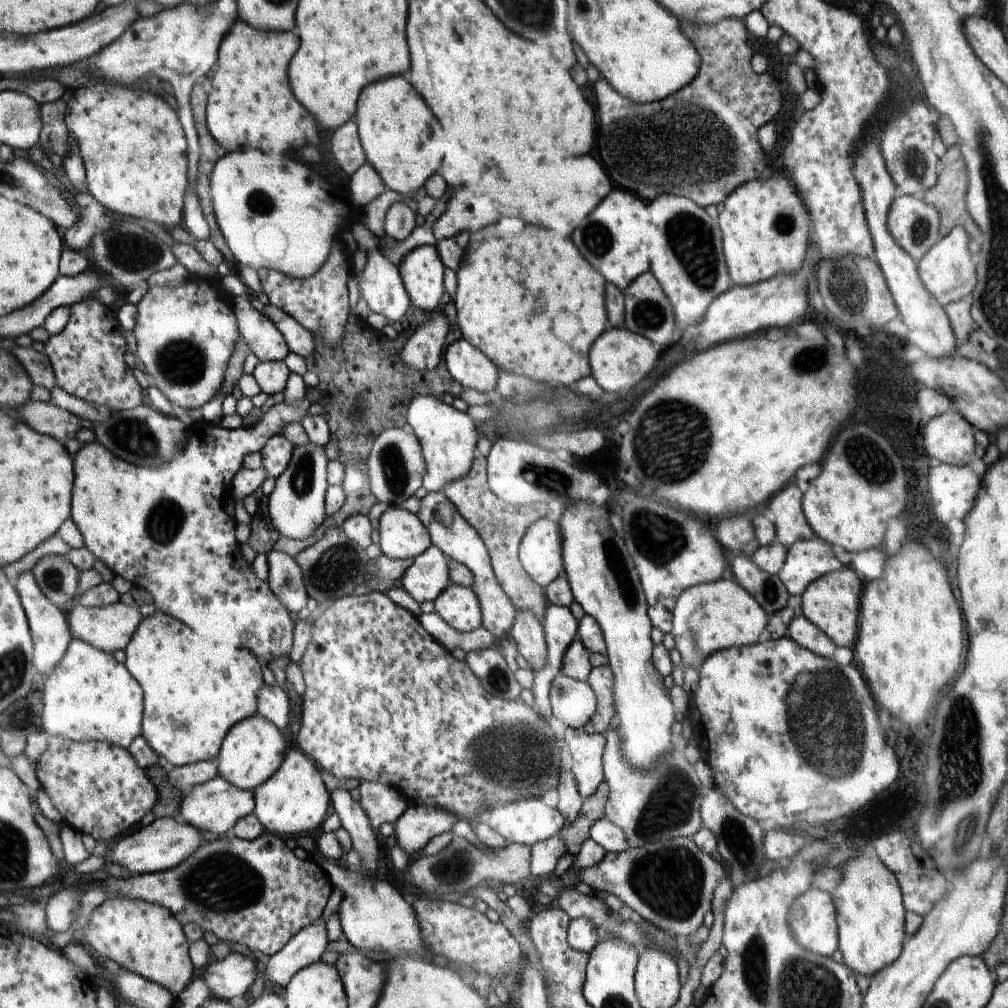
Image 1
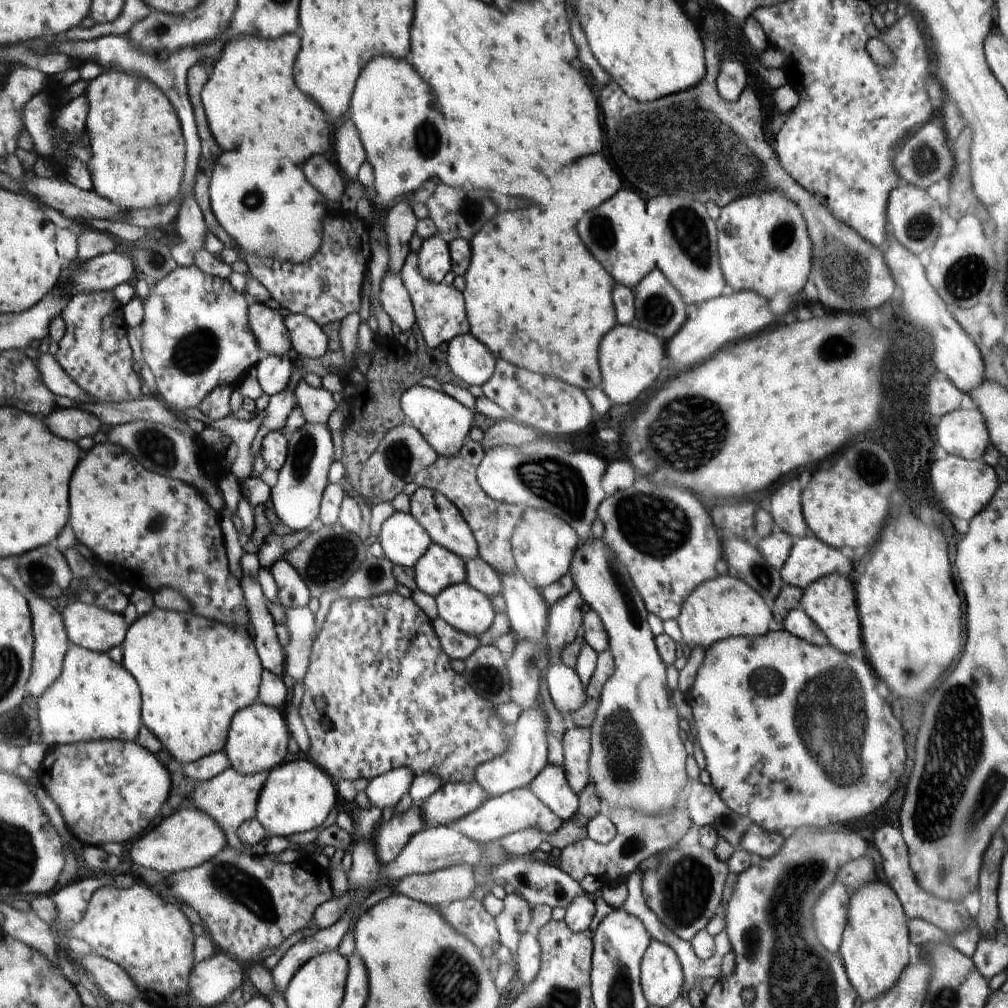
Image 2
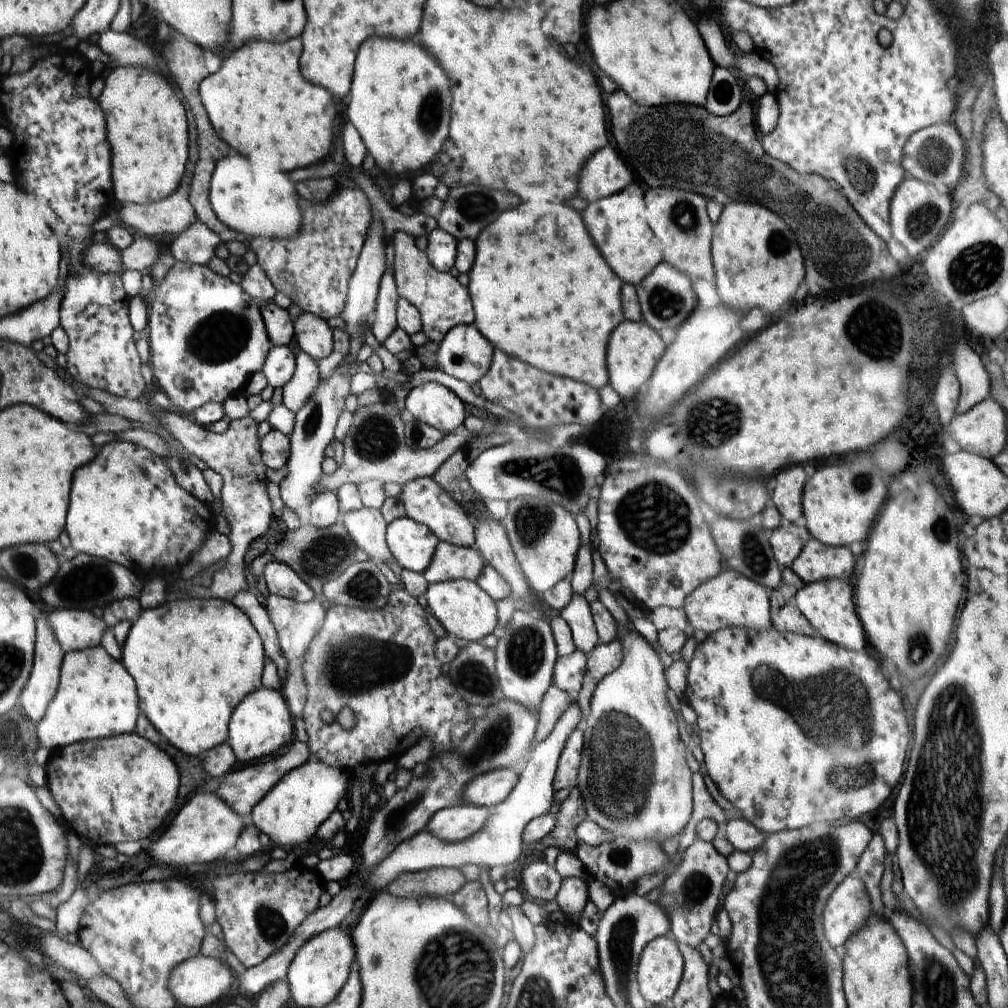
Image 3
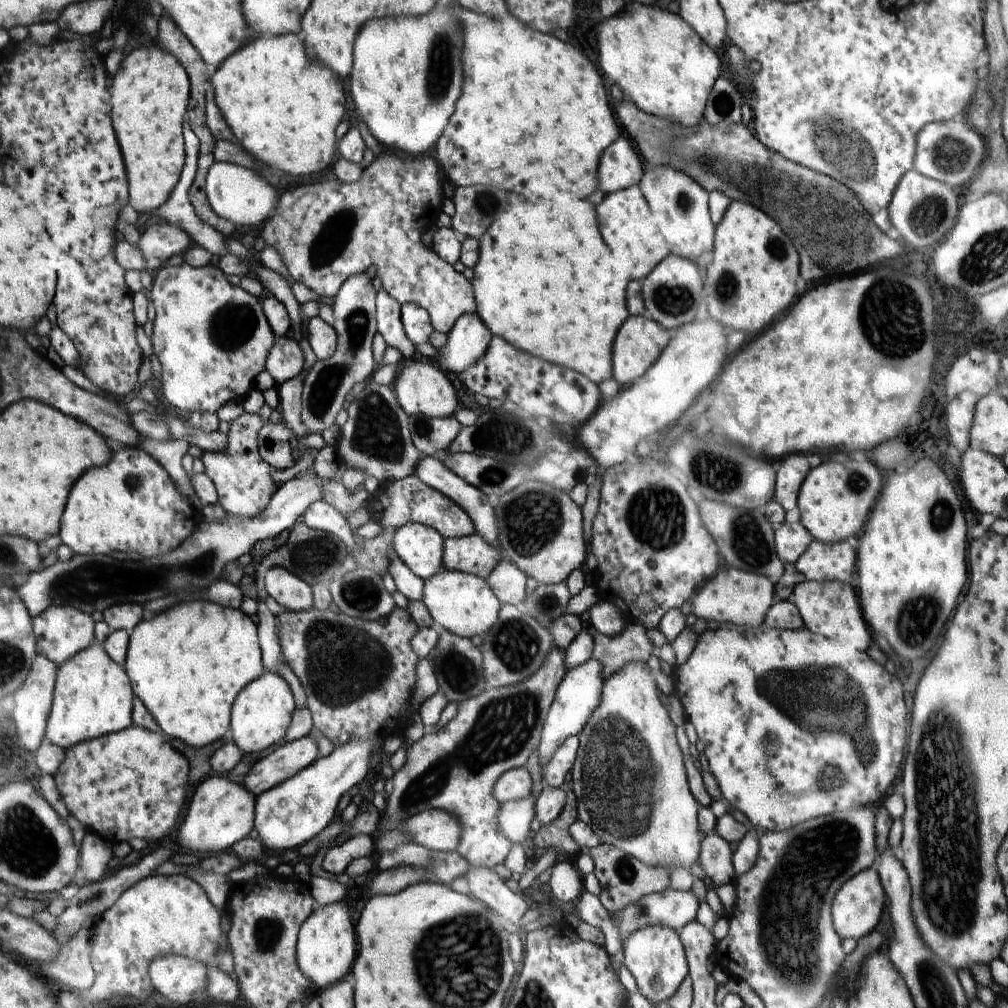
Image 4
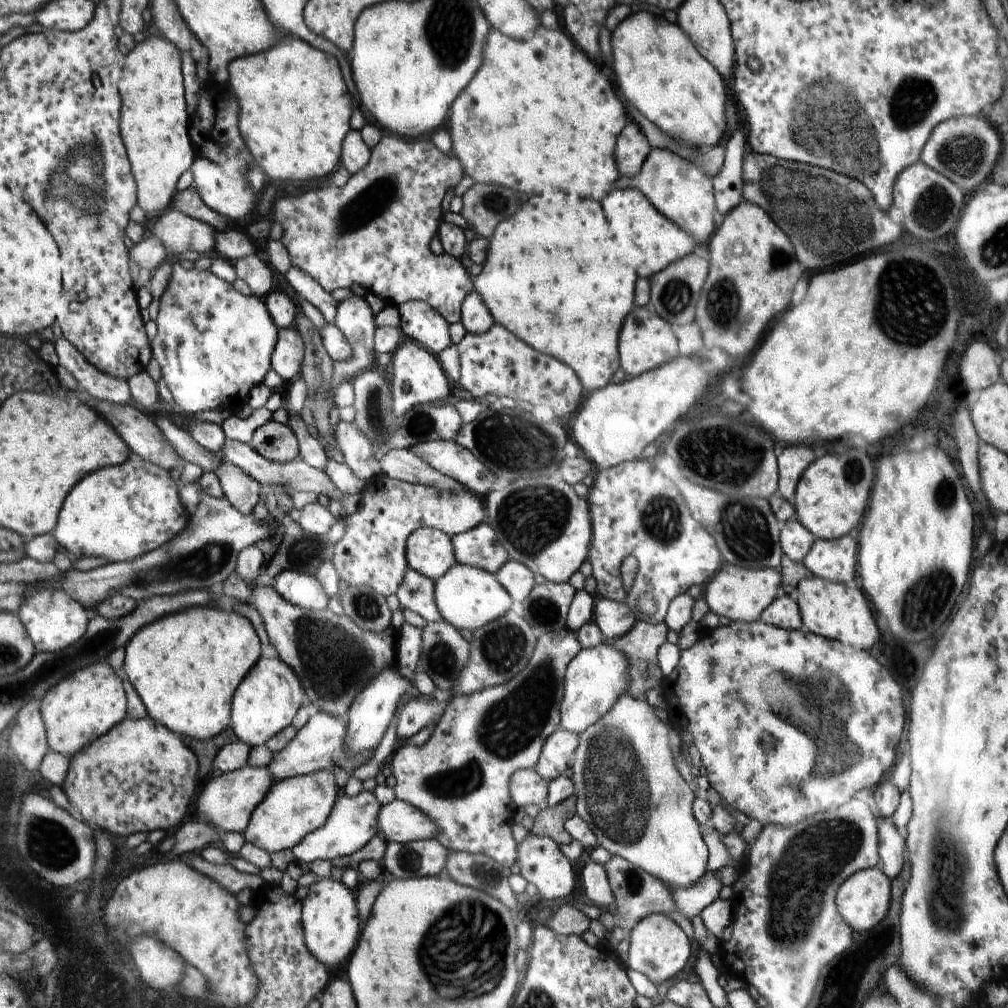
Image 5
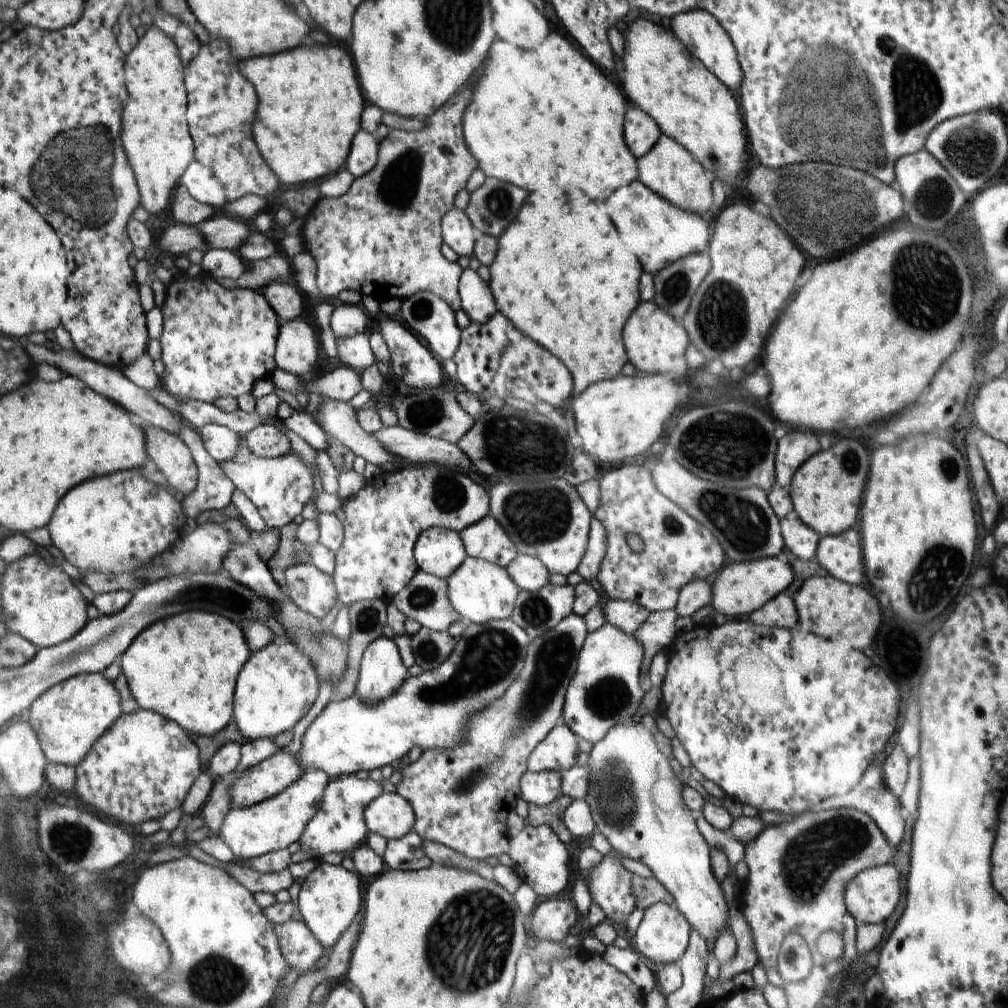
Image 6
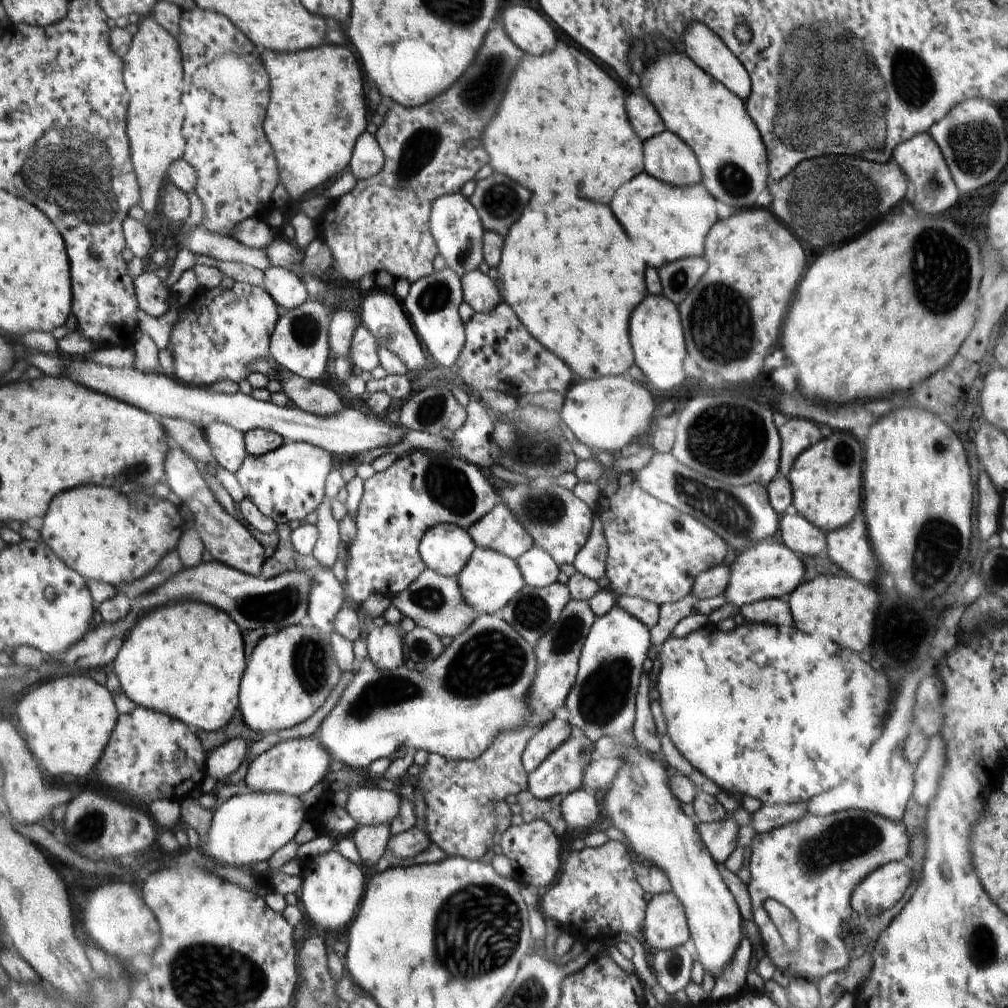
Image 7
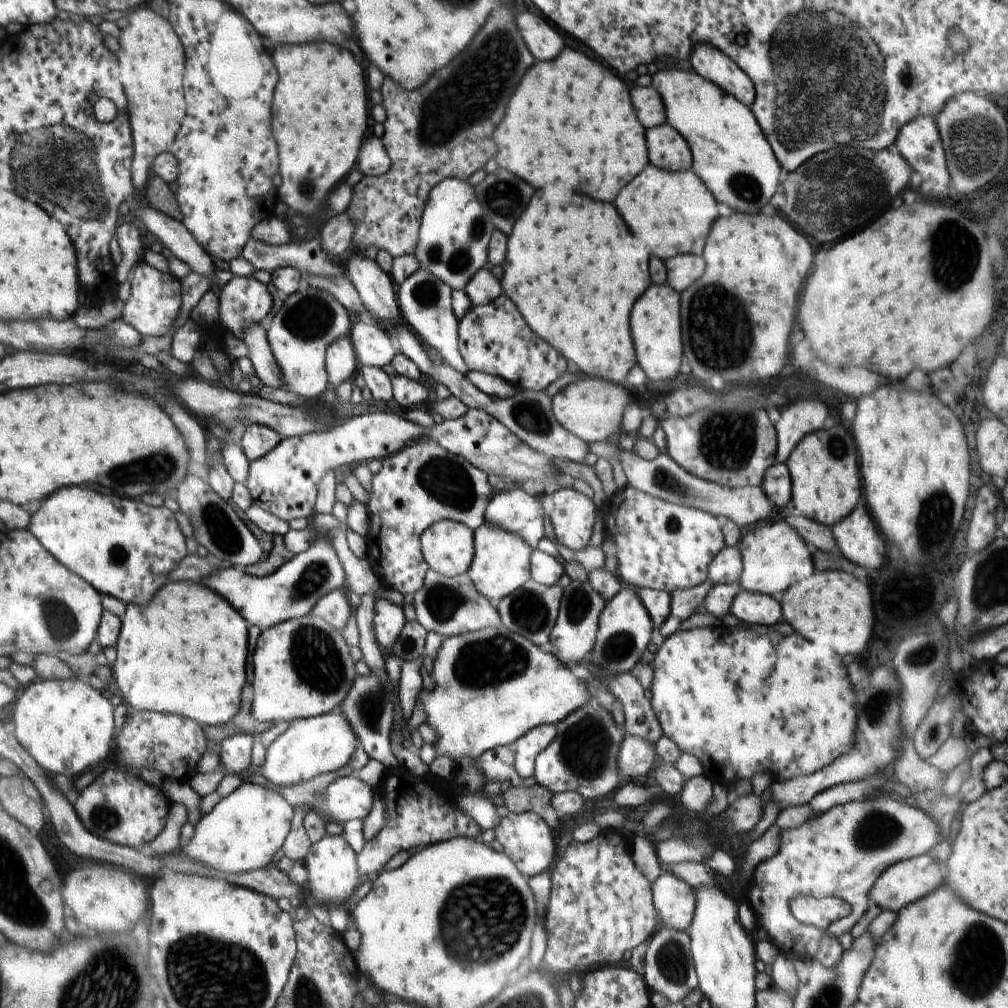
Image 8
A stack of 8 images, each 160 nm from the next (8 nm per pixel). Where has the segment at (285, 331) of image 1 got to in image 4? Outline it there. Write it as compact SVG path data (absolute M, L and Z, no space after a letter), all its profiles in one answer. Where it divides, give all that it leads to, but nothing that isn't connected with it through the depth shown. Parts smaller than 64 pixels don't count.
M312 317L305 326L305 336L318 361L330 359L337 350L338 336L336 328L322 317Z

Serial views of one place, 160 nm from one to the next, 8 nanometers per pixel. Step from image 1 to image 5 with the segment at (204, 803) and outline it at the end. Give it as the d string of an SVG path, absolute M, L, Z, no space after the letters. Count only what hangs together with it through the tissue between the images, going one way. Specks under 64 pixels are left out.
M320 710L311 716L310 720L297 730L294 738L280 752L273 755L272 761L266 766L272 772L274 782L314 774L318 771L333 772L336 766L353 772L355 768L367 763L372 753L364 753L356 757L349 757L346 753L344 738L347 724L346 718L334 717L333 714Z

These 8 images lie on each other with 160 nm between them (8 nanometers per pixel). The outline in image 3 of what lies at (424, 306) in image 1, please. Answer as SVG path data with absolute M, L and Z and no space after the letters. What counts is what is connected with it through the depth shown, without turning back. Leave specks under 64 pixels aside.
M436 227L427 236L426 256L438 270L448 272L458 256L458 244L450 233Z

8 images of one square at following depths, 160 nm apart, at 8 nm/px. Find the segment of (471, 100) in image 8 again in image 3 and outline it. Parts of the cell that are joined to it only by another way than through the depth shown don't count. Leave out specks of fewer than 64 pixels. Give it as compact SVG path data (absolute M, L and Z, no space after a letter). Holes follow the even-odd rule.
M340 188L326 204L313 204L303 198L301 213L304 223L294 238L256 237L249 249L256 254L258 266L277 291L286 294L303 313L311 313L328 322L328 318L342 316L345 312L352 260L360 260L364 234L372 228L372 210L360 189ZM396 231L394 234L394 263L393 271L397 293L400 297L409 300L421 314L421 324L424 326L425 336L429 341L440 344L445 336L460 324L476 323L476 314L472 314L472 296L468 294L462 284L450 276L442 274L430 262L429 257L420 252L414 244L412 234Z

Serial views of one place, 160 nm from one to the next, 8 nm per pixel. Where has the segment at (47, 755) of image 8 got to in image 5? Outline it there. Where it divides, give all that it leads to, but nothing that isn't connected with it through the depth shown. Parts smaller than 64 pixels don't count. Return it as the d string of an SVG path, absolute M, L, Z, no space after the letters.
M102 661L82 667L62 679L45 696L42 708L51 748L71 758L123 721L126 694L114 669L108 661Z

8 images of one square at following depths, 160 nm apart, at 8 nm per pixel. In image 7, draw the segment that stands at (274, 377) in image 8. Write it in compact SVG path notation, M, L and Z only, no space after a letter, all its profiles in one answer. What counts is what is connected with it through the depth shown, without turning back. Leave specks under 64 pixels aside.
M294 374L286 381L279 382L284 386L286 396L307 413L331 417L347 407L343 398L332 387L314 383Z

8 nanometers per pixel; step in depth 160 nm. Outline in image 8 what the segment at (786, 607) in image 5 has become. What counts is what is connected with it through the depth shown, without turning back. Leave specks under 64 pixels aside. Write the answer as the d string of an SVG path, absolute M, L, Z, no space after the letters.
M740 591L730 608L731 615L738 622L774 626L784 618L782 608L776 599L762 593Z

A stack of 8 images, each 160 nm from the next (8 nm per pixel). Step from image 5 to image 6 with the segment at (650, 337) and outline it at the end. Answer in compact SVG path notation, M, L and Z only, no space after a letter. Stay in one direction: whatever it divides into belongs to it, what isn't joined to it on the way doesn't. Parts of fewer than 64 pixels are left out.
M642 302L638 312L626 324L626 348L630 348L630 364L639 374L684 376L685 350L689 343L686 328L682 328L665 310L652 302Z

